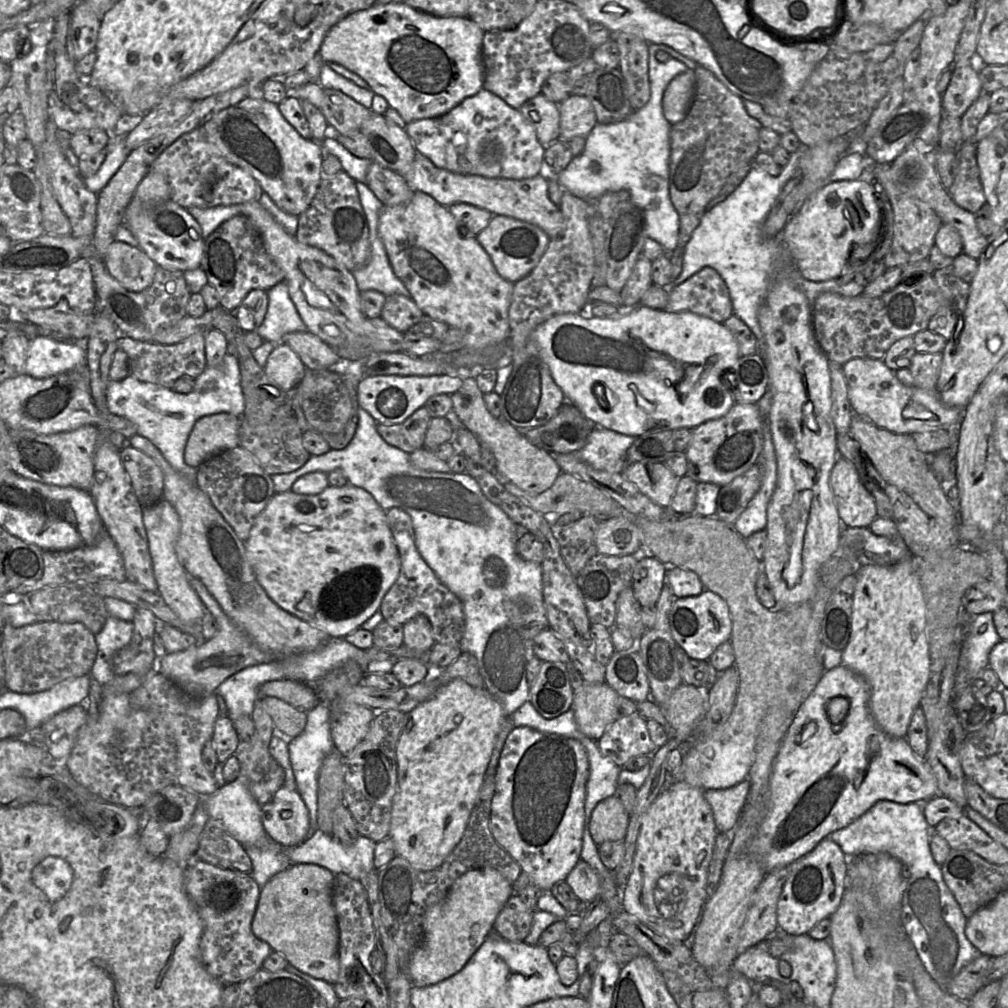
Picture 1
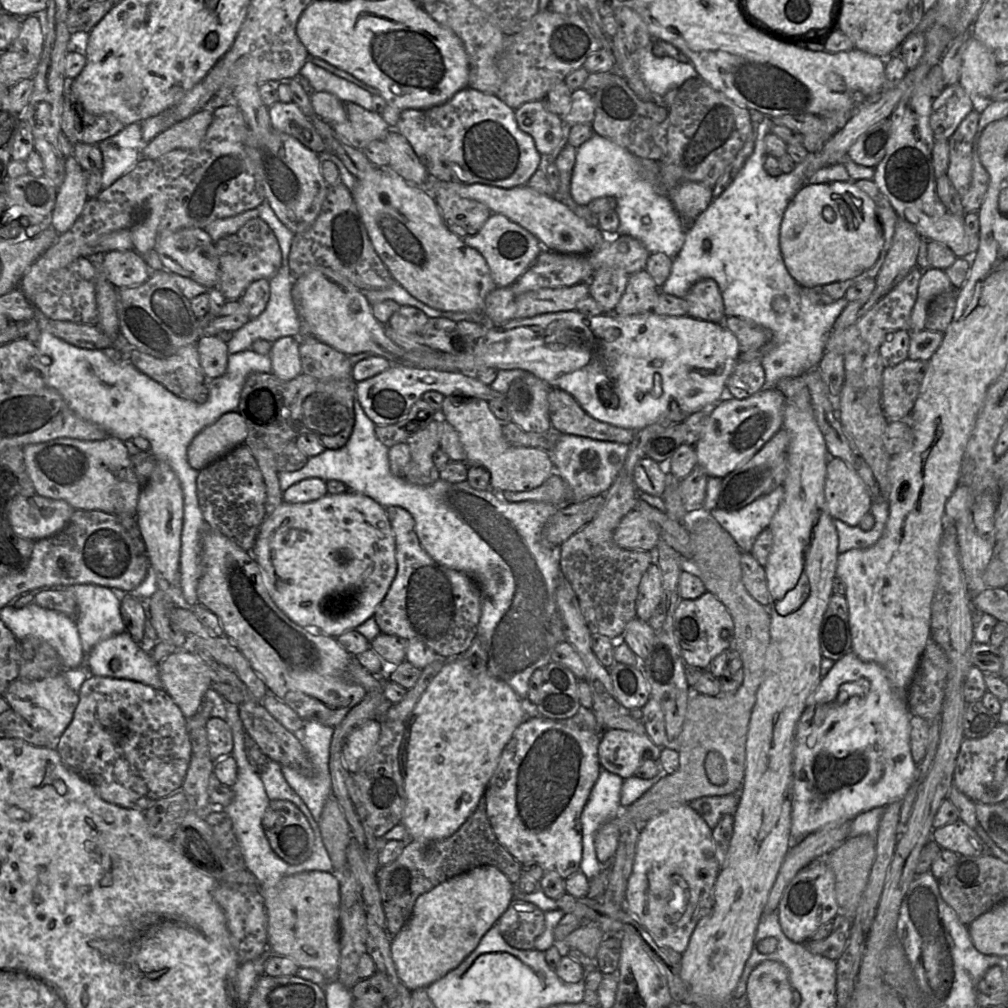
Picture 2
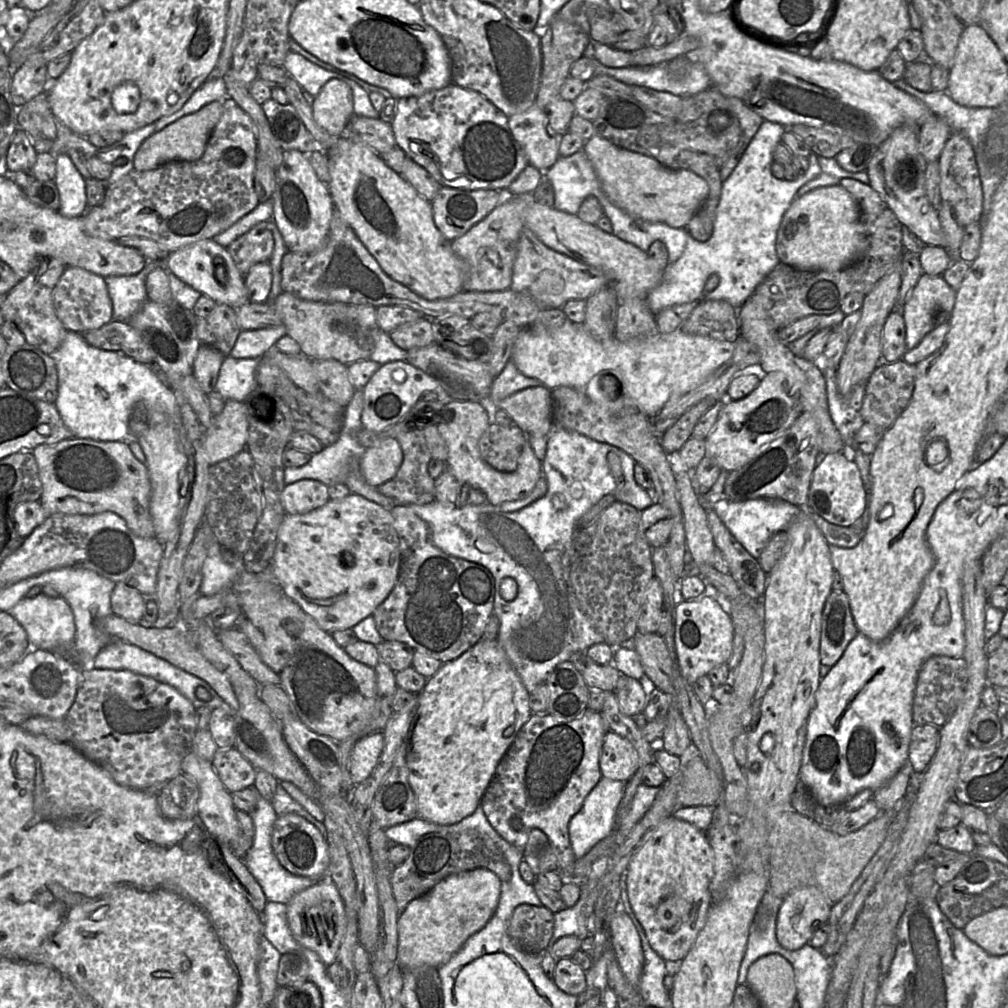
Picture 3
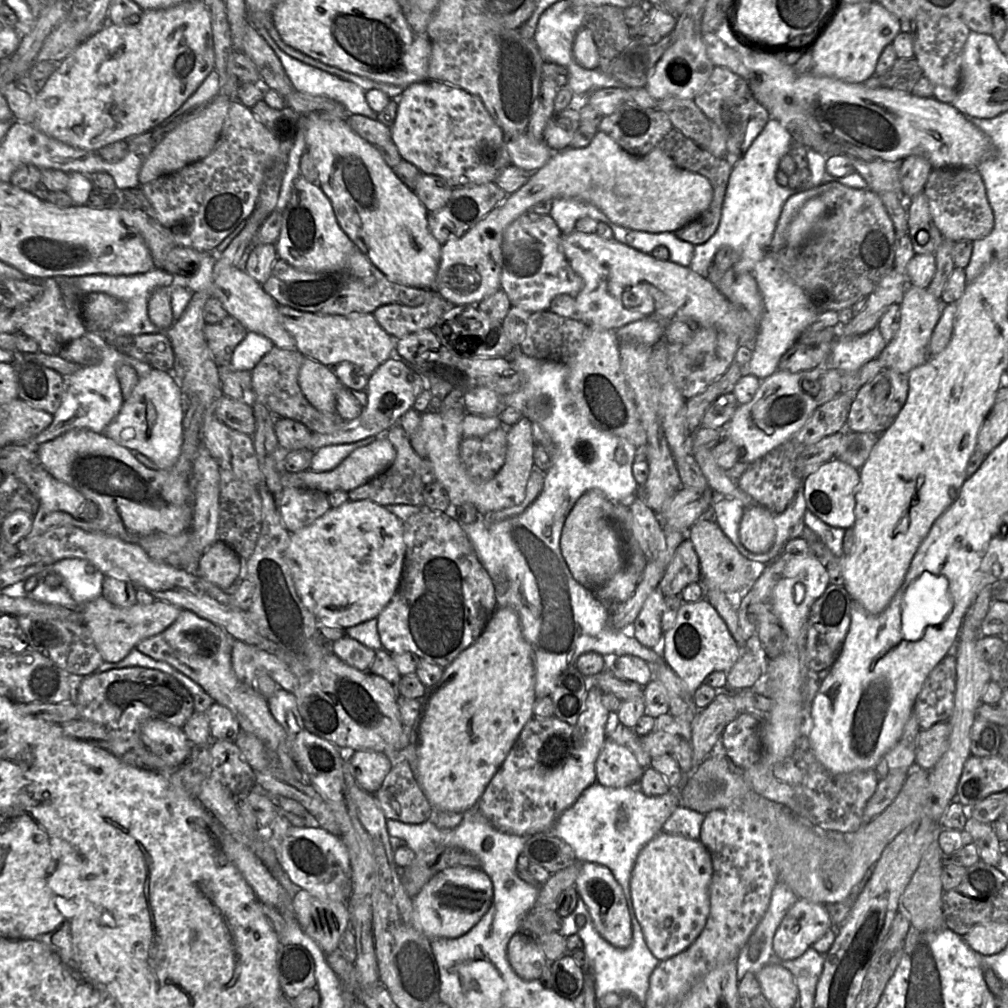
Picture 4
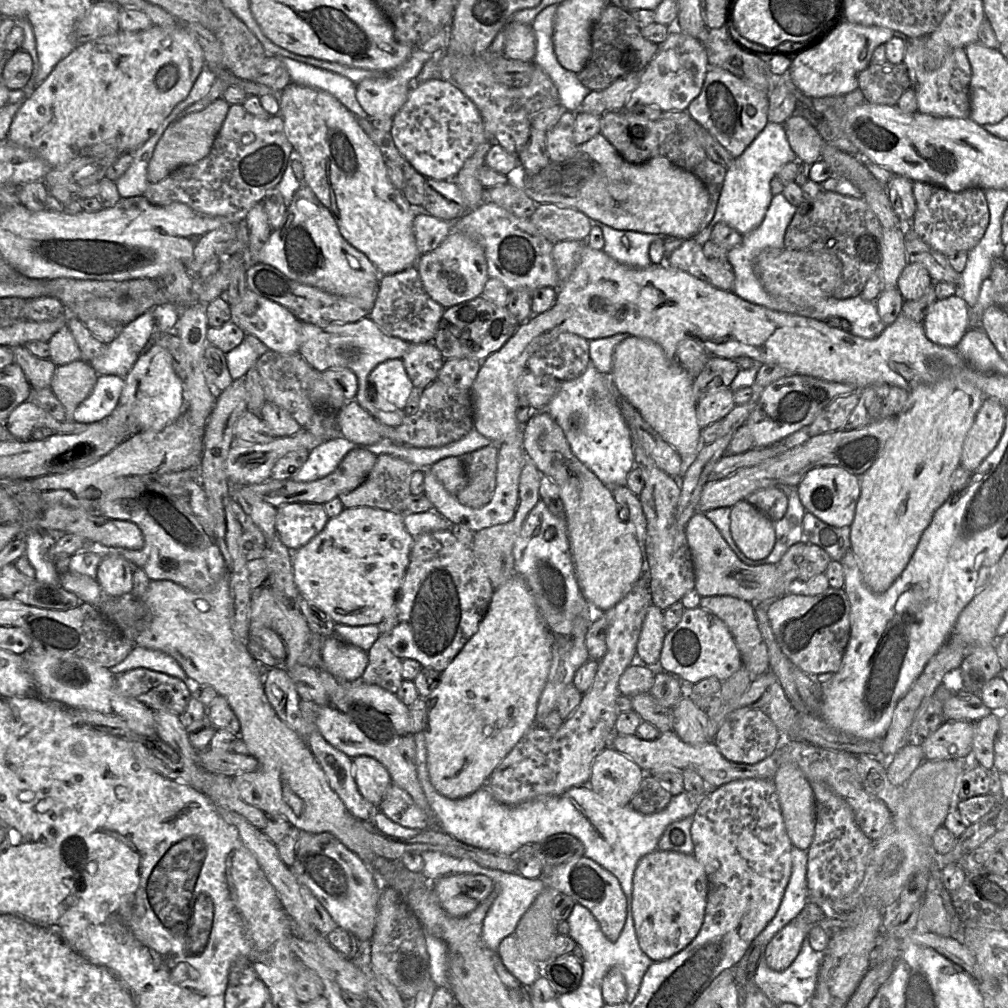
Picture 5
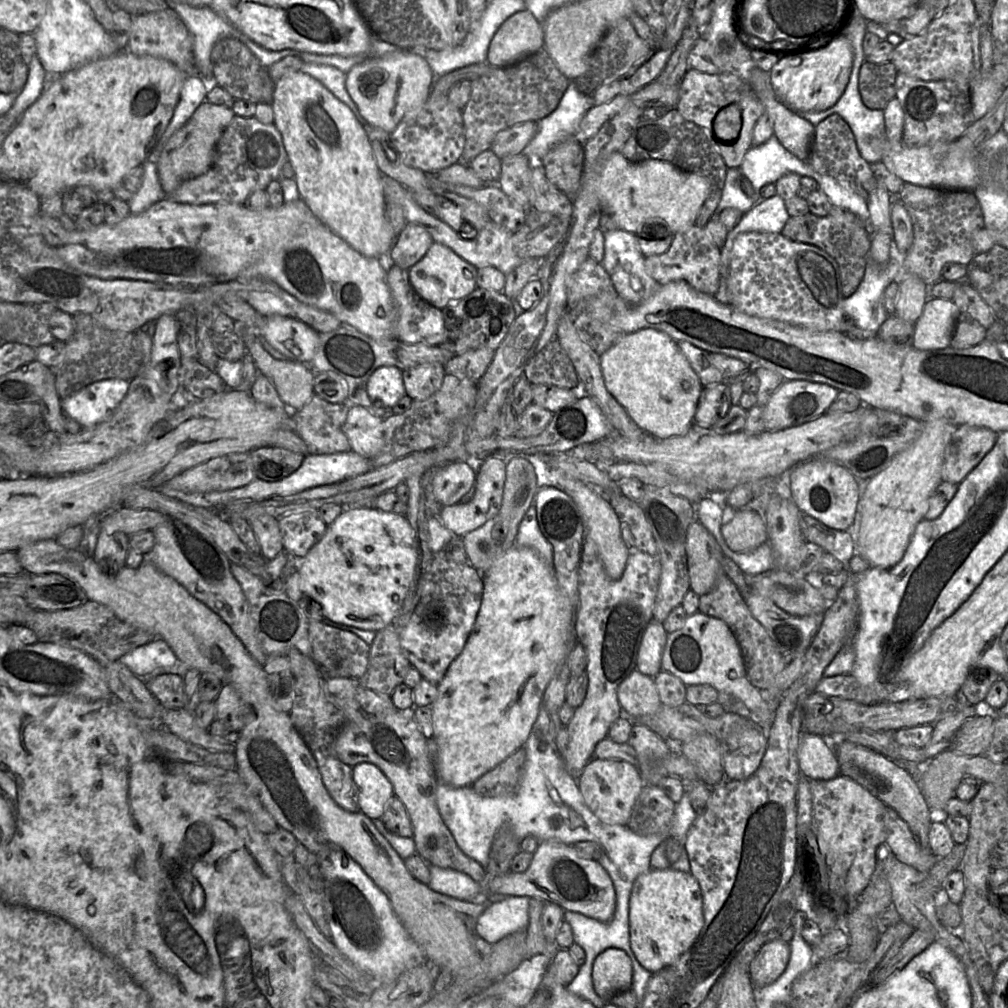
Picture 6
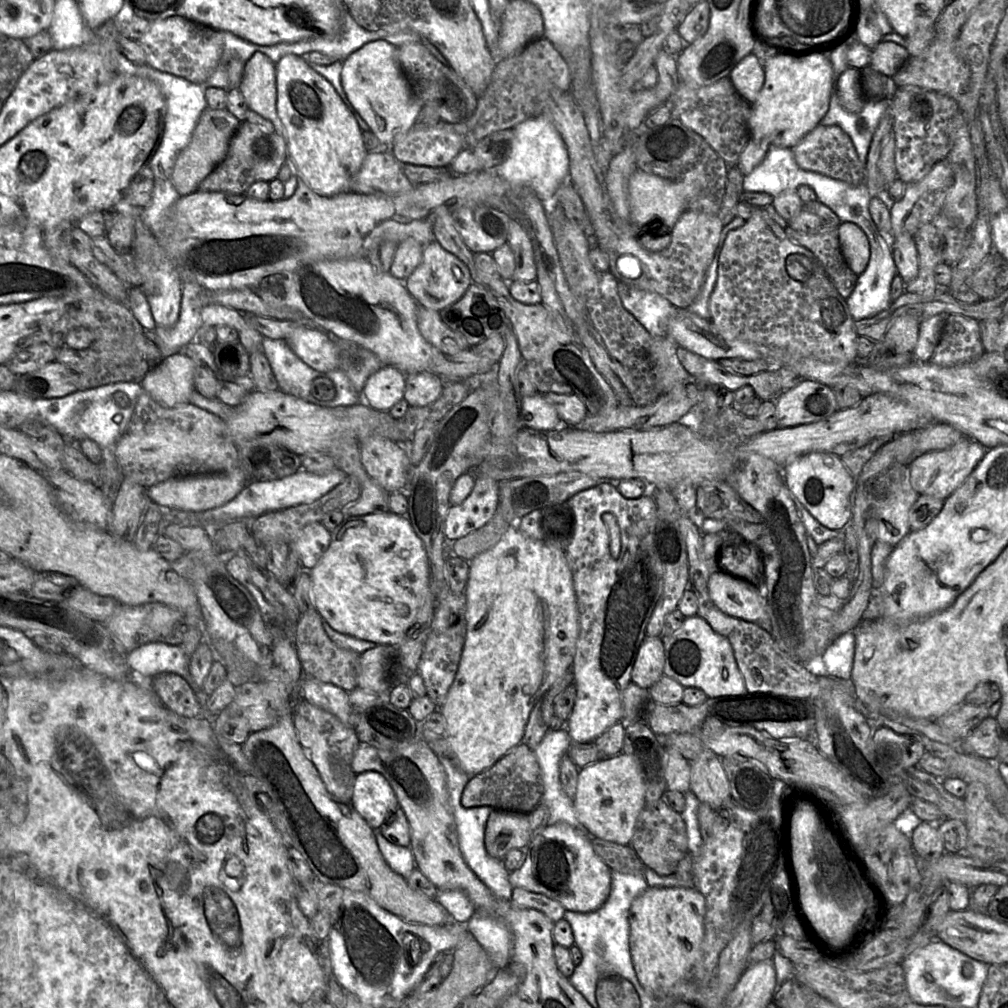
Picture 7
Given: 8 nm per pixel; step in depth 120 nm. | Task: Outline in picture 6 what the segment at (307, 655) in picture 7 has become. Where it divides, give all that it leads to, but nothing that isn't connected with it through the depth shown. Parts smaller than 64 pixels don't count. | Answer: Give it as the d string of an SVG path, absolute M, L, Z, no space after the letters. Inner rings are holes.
M310 620L312 658L329 676L361 679L368 668L371 647L356 634Z

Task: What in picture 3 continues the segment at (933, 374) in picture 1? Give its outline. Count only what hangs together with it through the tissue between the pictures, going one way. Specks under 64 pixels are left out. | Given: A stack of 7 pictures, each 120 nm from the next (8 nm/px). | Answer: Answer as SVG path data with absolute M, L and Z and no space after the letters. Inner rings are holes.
M904 360L881 362L866 382L865 394L860 410L864 423L870 423L885 430L889 429L908 406L915 386L916 365Z

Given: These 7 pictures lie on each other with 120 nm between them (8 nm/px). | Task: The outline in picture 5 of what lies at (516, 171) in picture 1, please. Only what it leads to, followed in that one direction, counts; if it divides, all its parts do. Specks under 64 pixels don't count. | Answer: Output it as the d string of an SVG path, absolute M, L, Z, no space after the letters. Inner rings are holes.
M432 79L413 85L404 106L394 116L391 135L402 156L425 178L454 180L464 163L487 137L477 106L451 83Z

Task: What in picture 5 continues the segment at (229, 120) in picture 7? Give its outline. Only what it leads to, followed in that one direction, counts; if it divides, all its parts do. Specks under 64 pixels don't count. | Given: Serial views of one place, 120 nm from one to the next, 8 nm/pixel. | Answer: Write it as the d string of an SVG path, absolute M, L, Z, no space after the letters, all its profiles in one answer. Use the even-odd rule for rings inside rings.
M220 98L203 110L179 117L174 121L155 147L147 171L149 183L160 182L179 167L195 164L206 158L212 149L230 106L228 102Z

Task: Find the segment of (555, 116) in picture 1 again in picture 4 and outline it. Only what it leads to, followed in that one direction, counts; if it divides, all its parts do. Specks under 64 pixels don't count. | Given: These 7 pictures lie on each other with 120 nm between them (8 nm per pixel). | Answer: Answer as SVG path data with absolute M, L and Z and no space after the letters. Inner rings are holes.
M527 133L505 135L505 141L511 165L529 173L542 168L556 153L552 152L544 141L532 140Z

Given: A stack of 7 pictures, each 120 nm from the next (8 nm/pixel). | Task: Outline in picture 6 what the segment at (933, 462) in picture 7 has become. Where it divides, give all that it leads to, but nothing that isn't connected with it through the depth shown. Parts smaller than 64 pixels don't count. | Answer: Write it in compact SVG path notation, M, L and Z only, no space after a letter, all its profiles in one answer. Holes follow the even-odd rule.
M960 426L945 451L942 480L960 484L993 449L999 434L989 428Z

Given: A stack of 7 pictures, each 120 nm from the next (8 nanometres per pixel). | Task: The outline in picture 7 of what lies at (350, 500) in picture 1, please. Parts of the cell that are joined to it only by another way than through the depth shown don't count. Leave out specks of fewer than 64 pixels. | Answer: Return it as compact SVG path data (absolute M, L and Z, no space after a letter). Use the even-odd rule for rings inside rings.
M391 512L346 516L331 535L329 548L309 571L315 609L340 633L396 648L416 622L430 585L430 563L422 540L406 516Z

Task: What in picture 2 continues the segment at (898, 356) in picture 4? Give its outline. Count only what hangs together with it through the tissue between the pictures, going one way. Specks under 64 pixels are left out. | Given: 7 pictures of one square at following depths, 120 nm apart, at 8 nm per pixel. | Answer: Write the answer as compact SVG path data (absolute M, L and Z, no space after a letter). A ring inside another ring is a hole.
M922 269L918 295L910 316L909 330L916 333L926 329L927 311L932 300L947 291L955 289L944 270Z

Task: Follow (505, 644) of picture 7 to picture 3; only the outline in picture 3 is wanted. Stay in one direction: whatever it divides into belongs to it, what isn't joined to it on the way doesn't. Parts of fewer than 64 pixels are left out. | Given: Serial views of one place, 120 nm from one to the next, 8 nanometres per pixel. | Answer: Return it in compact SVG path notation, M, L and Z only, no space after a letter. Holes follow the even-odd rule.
M481 639L457 659L442 664L438 672L427 680L425 687L417 695L417 710L405 738L408 781L416 798L419 817L436 824L450 825L471 815L480 804L481 798L493 779L501 759L513 743L518 731L529 720L531 715L529 692L496 639Z

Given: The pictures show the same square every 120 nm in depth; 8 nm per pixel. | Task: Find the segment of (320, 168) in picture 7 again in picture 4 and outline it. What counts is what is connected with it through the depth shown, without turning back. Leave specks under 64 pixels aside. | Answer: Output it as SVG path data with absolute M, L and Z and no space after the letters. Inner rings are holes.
M311 112L305 116L306 151L318 172L318 185L331 202L344 233L357 248L392 282L423 289L434 289L441 246L428 228L428 211L414 191L387 165L378 149L359 136L346 120Z

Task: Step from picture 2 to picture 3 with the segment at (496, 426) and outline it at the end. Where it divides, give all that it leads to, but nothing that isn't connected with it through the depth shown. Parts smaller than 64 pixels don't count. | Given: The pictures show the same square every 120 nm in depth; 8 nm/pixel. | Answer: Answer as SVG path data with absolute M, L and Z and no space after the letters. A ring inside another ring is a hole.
M450 400L432 417L432 423L437 426L448 447L446 470L450 471L461 485L470 485L481 490L487 503L499 506L503 502L526 498L543 473L542 461L536 457L528 438L514 472L498 471L482 459L478 443L492 421L492 411L479 401Z

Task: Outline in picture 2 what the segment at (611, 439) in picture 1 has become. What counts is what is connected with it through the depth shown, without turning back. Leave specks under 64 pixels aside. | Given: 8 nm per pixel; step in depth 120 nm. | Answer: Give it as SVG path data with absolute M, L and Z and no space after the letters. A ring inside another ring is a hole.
M561 434L558 443L555 448L551 451L551 456L554 463L554 473L564 479L571 491L573 492L573 502L579 503L586 499L603 495L611 487L615 481L618 473L623 468L629 450L629 445L611 442L595 440L584 436ZM612 453L616 453L619 457L617 463L611 463L609 456Z

